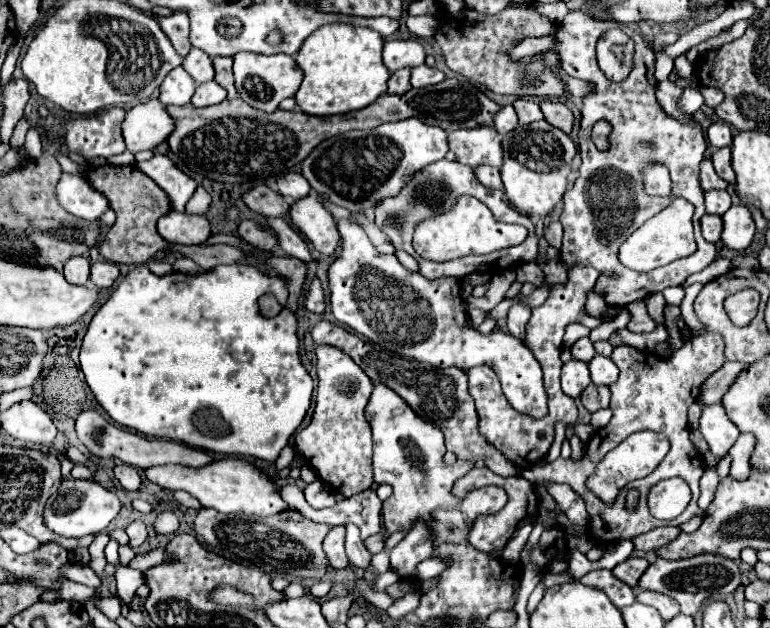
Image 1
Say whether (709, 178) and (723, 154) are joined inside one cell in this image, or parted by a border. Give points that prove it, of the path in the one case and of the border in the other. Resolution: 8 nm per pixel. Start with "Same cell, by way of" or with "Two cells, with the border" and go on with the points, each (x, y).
Two cells, with the border (711, 159), (712, 163), (714, 164), (714, 167), (716, 168), (716, 171), (718, 172), (718, 175), (722, 176), (722, 179), (725, 179), (729, 183)

